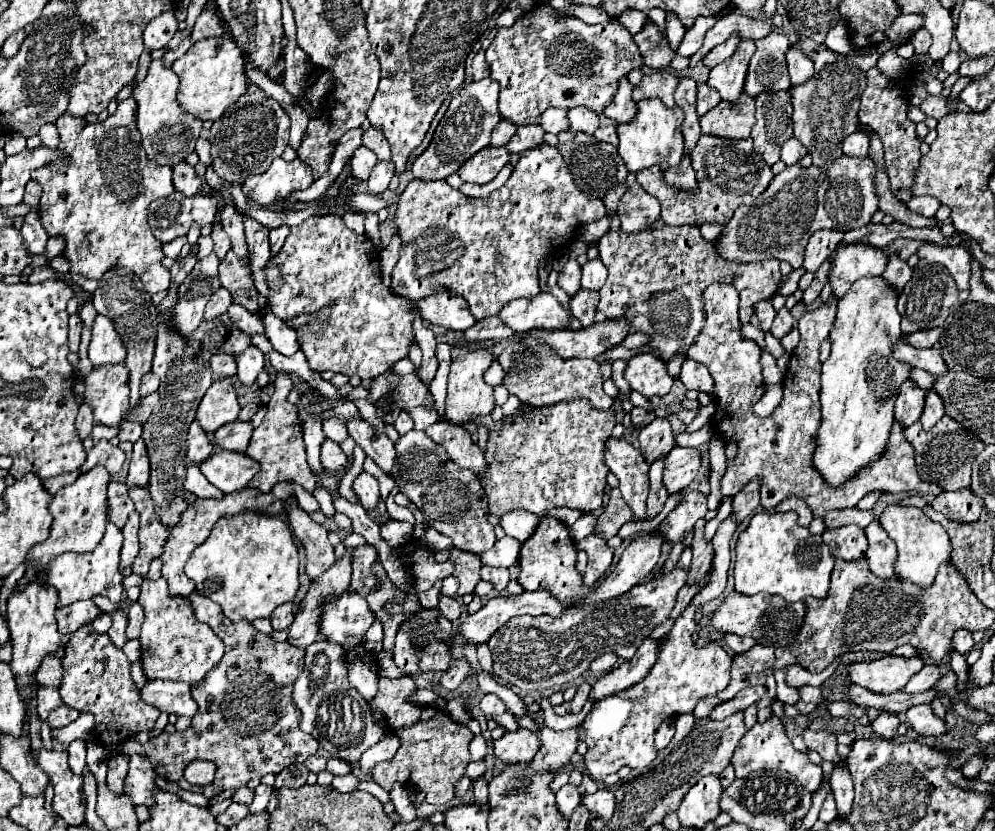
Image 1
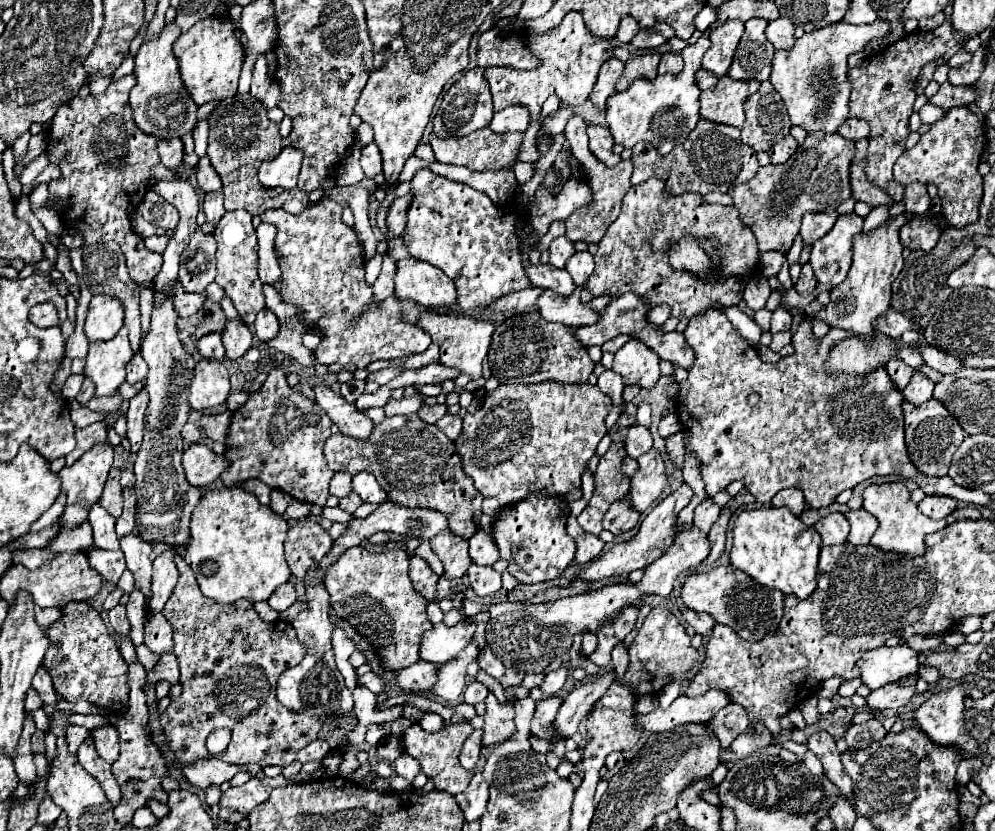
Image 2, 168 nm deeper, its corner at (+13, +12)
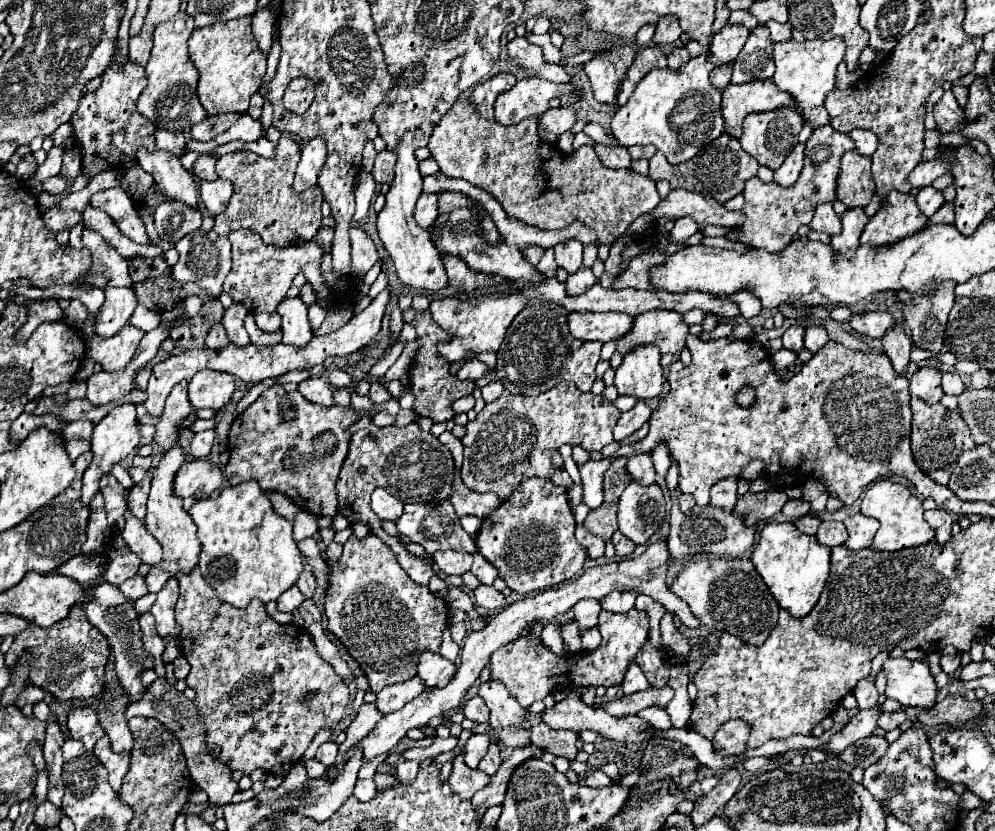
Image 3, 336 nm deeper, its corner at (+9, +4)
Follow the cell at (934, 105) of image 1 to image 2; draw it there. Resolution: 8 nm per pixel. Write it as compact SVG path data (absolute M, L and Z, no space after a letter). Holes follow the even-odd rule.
M943 83L939 91L935 93L935 97L929 99L929 103L937 105L943 111L949 111L951 107L973 103L973 99L975 99L975 93L969 87L957 87L951 83Z

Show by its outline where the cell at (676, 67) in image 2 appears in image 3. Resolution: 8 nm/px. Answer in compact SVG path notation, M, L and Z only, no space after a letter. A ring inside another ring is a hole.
M677 45L677 47L675 47L675 49L671 49L671 51L669 51L669 55L667 55L669 69L679 69L679 67L681 67L681 65L685 65L689 59L691 59L691 57L689 57L689 53L687 53L685 45Z

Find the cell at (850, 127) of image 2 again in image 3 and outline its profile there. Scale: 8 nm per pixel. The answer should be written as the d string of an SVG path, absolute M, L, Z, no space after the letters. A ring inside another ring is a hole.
M853 129L853 131L849 133L849 137L855 141L857 151L859 151L861 155L865 155L865 157L871 157L871 155L875 153L877 145L879 145L877 135L871 133L871 131L867 131L867 129Z

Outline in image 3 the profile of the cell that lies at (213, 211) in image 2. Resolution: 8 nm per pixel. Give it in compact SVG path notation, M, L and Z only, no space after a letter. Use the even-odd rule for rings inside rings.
M217 179L217 181L201 181L201 201L205 203L207 211L211 215L219 215L229 199L231 199L231 193L233 193L233 183L227 181L227 179Z

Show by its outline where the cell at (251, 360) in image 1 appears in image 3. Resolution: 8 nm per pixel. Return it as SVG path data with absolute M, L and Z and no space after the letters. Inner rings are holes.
M233 303L229 309L225 309L221 323L227 329L229 341L235 345L247 345L249 343L249 335L243 327L245 315L247 315L247 309L245 309L245 305L239 305L239 303Z

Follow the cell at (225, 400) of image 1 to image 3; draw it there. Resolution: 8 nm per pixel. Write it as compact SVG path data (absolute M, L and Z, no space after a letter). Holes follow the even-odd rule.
M199 371L189 381L189 401L197 409L207 407L213 411L221 411L229 403L233 391L235 391L235 377L229 373L221 373L221 371Z

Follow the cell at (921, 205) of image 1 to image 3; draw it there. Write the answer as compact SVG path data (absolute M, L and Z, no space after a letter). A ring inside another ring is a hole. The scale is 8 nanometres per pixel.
M923 187L917 195L917 205L921 209L921 213L925 217L931 217L933 213L937 213L937 209L945 203L945 197L941 191L937 191L935 187Z

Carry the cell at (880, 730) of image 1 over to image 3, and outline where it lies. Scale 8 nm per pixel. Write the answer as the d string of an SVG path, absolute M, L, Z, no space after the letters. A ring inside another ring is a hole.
M869 735L853 745L849 745L843 753L837 755L839 761L851 765L851 767L861 767L861 769L867 769L869 765L877 763L883 753L887 751L889 743L885 737L877 737L877 735Z

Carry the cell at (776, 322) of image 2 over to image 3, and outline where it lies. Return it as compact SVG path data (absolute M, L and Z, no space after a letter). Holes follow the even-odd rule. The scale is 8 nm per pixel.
M791 325L783 335L783 347L799 353L803 349L803 337L805 337L805 329L801 325Z

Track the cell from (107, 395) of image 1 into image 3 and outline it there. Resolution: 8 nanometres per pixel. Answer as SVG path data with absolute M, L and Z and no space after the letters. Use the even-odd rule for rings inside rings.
M125 325L121 333L115 333L113 337L97 337L93 335L87 345L87 357L95 359L103 371L121 371L131 361L141 337L145 331Z

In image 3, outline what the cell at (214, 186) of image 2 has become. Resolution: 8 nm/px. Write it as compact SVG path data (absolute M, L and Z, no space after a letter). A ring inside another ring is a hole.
M203 153L197 157L197 161L193 163L193 173L205 181L215 181L219 175L215 173L215 163L217 163L217 155L215 153Z

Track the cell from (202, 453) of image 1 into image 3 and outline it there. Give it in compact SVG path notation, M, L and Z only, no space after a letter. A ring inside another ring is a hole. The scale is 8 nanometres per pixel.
M213 429L195 433L193 439L191 439L191 455L193 455L195 459L203 459L203 457L207 457L207 455L211 453L213 441L215 441L215 431L213 431Z

